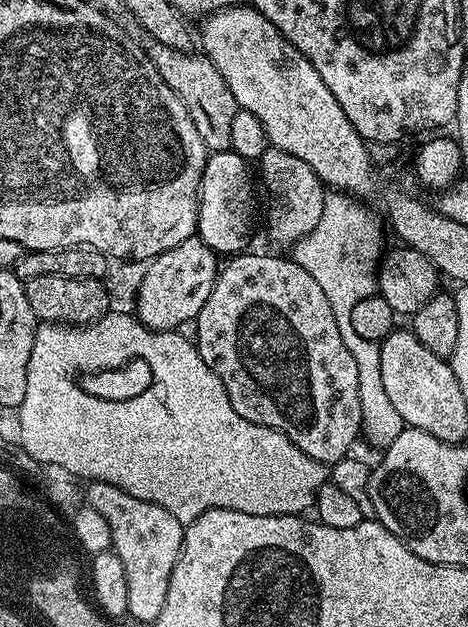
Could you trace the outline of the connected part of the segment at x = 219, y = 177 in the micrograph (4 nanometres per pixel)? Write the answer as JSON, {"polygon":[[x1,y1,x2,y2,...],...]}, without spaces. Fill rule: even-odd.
{"polygon":[[214,151,211,152,204,166,204,172,202,173,202,181,200,182,200,196,198,197,198,215,196,217,196,229,198,232,198,238,203,241,206,245,210,245,210,249,216,252,217,256,220,257,231,257,234,255,239,255,241,253,247,252,248,238,252,235,252,183,254,187,254,175,248,172,249,164,242,158,238,157,238,153,233,151]]}

